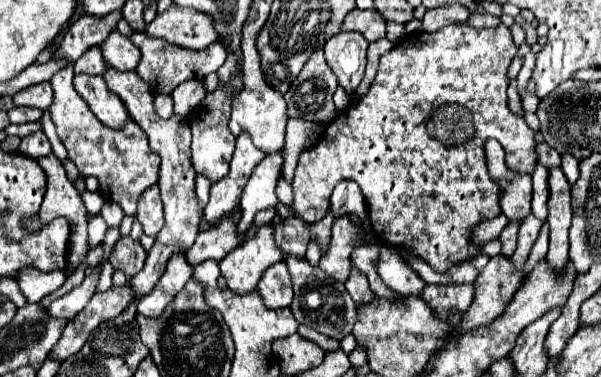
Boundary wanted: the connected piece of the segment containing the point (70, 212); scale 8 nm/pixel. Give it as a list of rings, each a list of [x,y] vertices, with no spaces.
[[[50,154],[46,158],[38,158],[38,164],[44,168],[44,172],[48,174],[48,190],[46,190],[46,196],[44,196],[44,202],[40,206],[40,214],[36,214],[36,218],[24,218],[22,220],[22,226],[28,228],[28,232],[32,230],[38,230],[40,226],[51,222],[57,217],[68,218],[70,226],[72,226],[72,240],[69,241],[68,249],[68,264],[74,264],[74,266],[80,266],[82,264],[82,258],[88,254],[88,213],[86,208],[84,208],[84,202],[80,198],[80,192],[72,186],[72,182],[66,178],[66,172],[64,172],[64,166],[62,162]]]

